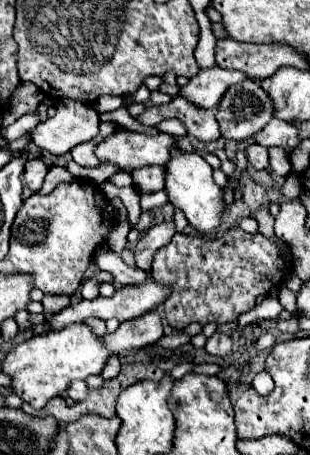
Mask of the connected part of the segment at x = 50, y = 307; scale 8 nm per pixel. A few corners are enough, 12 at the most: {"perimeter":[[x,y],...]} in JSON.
{"perimeter":[[45,295],[45,313],[57,313],[71,301],[67,295]]}

